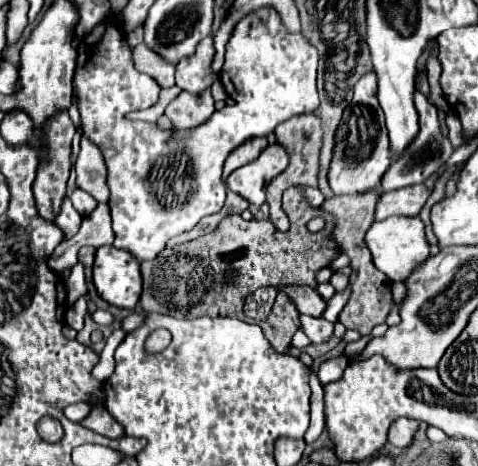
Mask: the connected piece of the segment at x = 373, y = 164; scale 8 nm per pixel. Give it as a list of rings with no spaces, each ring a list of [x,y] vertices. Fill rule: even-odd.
[[[366,72],[354,86],[354,98],[350,102],[352,106],[346,108],[342,126],[338,126],[336,130],[336,150],[328,174],[334,194],[356,194],[362,190],[370,190],[370,186],[380,186],[380,178],[386,172],[386,166],[390,166],[392,162],[388,130],[384,124],[382,108],[378,106],[376,88],[376,74]]]

